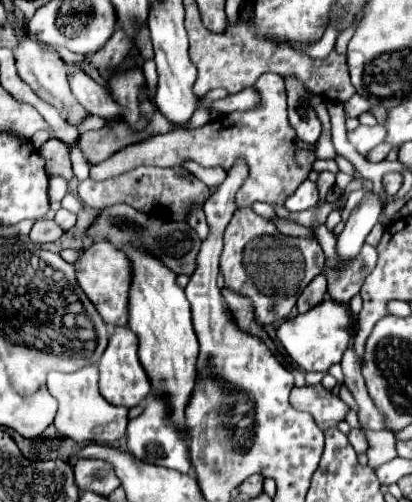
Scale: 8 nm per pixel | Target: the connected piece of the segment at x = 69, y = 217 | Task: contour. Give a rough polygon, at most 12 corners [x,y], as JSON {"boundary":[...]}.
{"boundary":[[60,209],[54,219],[62,231],[70,231],[76,215]]}

